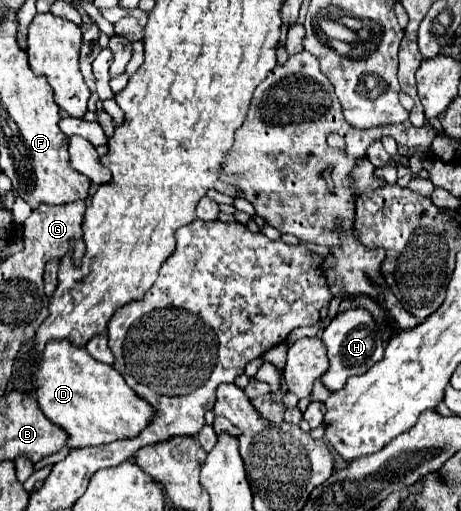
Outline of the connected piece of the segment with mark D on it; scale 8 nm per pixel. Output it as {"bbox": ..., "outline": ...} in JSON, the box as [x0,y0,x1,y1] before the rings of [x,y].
{"bbox":[32,341,154,471],"outline":[[[48,341],[46,343],[46,349],[38,357],[38,361],[34,363],[32,381],[36,385],[36,393],[38,393],[36,401],[38,401],[40,411],[56,427],[60,427],[62,431],[68,433],[66,446],[58,453],[35,463],[34,471],[61,461],[70,449],[82,448],[86,445],[104,445],[104,443],[112,443],[116,439],[136,437],[136,433],[140,433],[140,429],[144,429],[144,425],[148,425],[148,421],[154,417],[154,409],[148,403],[144,403],[140,397],[136,397],[136,393],[132,393],[132,389],[128,387],[124,377],[112,365],[104,365],[104,363],[88,357],[88,351],[84,347],[74,347],[68,341]]]}

